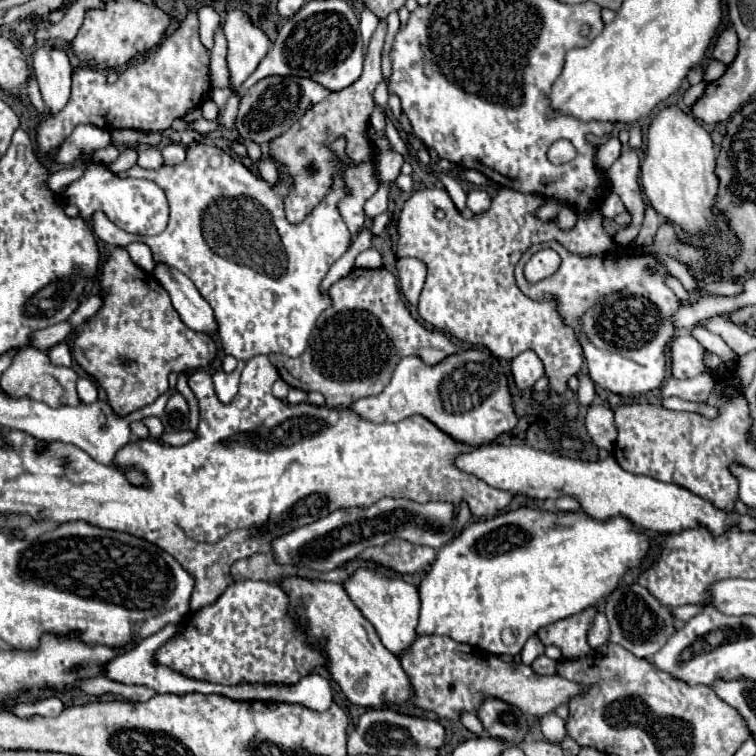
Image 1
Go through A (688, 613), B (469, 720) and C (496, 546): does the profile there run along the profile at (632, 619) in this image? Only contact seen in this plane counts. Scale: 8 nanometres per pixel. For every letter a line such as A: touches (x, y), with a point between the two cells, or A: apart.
A: touches (675, 616)
B: apart
C: touches (611, 590)

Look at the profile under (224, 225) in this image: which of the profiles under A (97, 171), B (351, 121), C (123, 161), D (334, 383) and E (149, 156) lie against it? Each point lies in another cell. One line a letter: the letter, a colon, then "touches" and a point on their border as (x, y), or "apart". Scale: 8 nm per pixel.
A: touches (131, 232)
B: touches (318, 203)
C: touches (128, 168)
D: touches (308, 337)
E: touches (148, 168)

